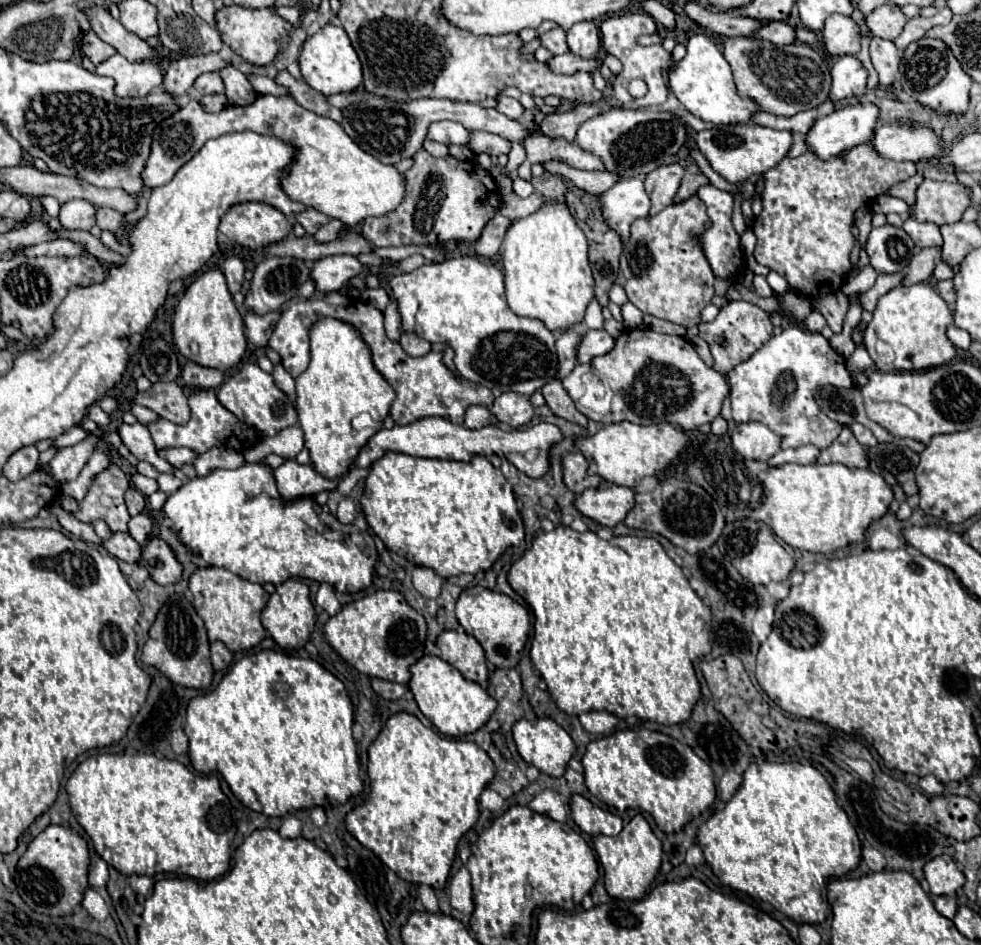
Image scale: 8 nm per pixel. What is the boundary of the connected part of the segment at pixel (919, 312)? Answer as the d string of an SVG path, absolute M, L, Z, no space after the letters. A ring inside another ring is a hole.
M922 282L922 284L912 284L912 286L898 286L880 298L874 310L874 318L866 326L864 342L866 342L870 358L882 372L930 370L930 368L948 364L956 356L956 346L946 336L946 328L952 324L952 320L954 320L954 312L940 298L938 290L932 284ZM878 342L888 344L888 348L894 354L892 362L886 362L878 354L876 350Z

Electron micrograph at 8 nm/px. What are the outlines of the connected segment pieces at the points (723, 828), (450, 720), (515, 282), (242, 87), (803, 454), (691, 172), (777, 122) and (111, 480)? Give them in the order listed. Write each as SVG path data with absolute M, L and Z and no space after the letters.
M800 762L750 764L736 794L698 828L698 846L722 884L770 902L798 924L824 922L829 905L822 897L822 888L830 880L852 872L860 862L858 834L836 802L832 786L814 766Z
M424 656L414 666L410 666L412 678L408 688L420 712L438 728L438 732L458 738L482 728L496 710L496 700L476 682L466 680L454 666L438 656Z
M546 200L540 210L526 218L512 220L502 242L502 260L506 274L506 298L514 314L542 320L550 330L566 330L576 326L584 318L588 302L594 298L594 278L588 264L588 242L584 232L578 228L572 212L564 202Z
M228 66L226 70L220 70L220 76L226 84L226 98L228 98L230 104L250 106L258 98L258 94L250 86L248 78L240 70L236 70L234 66Z
M806 444L800 448L786 448L780 450L774 458L768 460L770 466L782 466L786 462L794 462L794 464L814 464L816 458L820 456L820 448L814 444Z
M690 164L688 168L686 168L686 176L684 176L684 180L682 180L682 186L680 186L680 190L678 190L678 194L676 194L676 202L682 202L682 200L686 200L686 198L690 198L692 194L696 194L696 190L700 188L700 186L704 186L704 184L710 184L710 180L702 174L702 170L696 166L696 164Z
M808 110L802 114L796 114L794 118L774 118L772 114L752 114L750 124L758 124L758 126L768 126L768 128L784 128L790 130L794 134L794 146L790 150L788 156L800 156L808 150L806 144L806 134L812 128L814 120L818 116L818 110Z
M110 464L94 478L86 498L78 502L80 510L74 516L82 522L104 520L112 532L128 532L130 514L124 504L124 492L128 488L128 476L116 464Z

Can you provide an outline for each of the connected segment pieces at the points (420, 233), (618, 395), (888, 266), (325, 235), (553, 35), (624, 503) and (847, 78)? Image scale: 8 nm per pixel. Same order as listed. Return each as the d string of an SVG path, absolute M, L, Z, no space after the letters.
M424 148L414 154L414 166L406 172L406 196L402 204L382 218L366 218L362 224L362 234L374 242L374 246L434 246L434 242L474 242L478 234L482 232L482 226L498 212L500 206L500 194L496 190L488 190L482 180L494 180L486 168L482 168L478 162L470 160L458 160L454 156L438 158L428 154Z
M650 328L624 330L618 336L614 350L606 356L598 356L588 364L578 364L566 378L564 388L570 398L576 402L576 408L588 416L590 420L614 424L614 422L632 422L640 426L670 422L682 430L694 430L704 422L712 422L720 414L722 400L728 396L728 384L724 376L712 368L708 368L702 358L696 354L694 346L686 338L658 334Z
M884 224L880 228L872 228L866 252L870 256L870 264L878 272L894 274L908 268L910 258L916 252L916 244L902 228Z
M330 220L326 226L322 226L322 230L318 230L318 234L314 234L314 238L318 242L332 242L340 236L344 224L340 220Z
M556 26L556 28L552 28L550 32L542 34L540 42L542 42L542 46L546 46L552 54L564 54L564 52L570 50L570 48L568 48L568 42L566 42L566 32L564 32L560 26Z
M600 482L598 488L590 488L576 498L576 508L598 524L612 528L634 508L634 494L632 488Z
M840 56L832 68L830 100L866 94L868 70L856 56Z

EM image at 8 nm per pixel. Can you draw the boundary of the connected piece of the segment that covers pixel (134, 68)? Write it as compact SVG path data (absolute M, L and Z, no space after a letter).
M122 54L110 56L96 68L96 74L110 76L116 80L118 96L146 96L150 90L162 86L162 70L160 56L154 54L152 60L128 62Z

